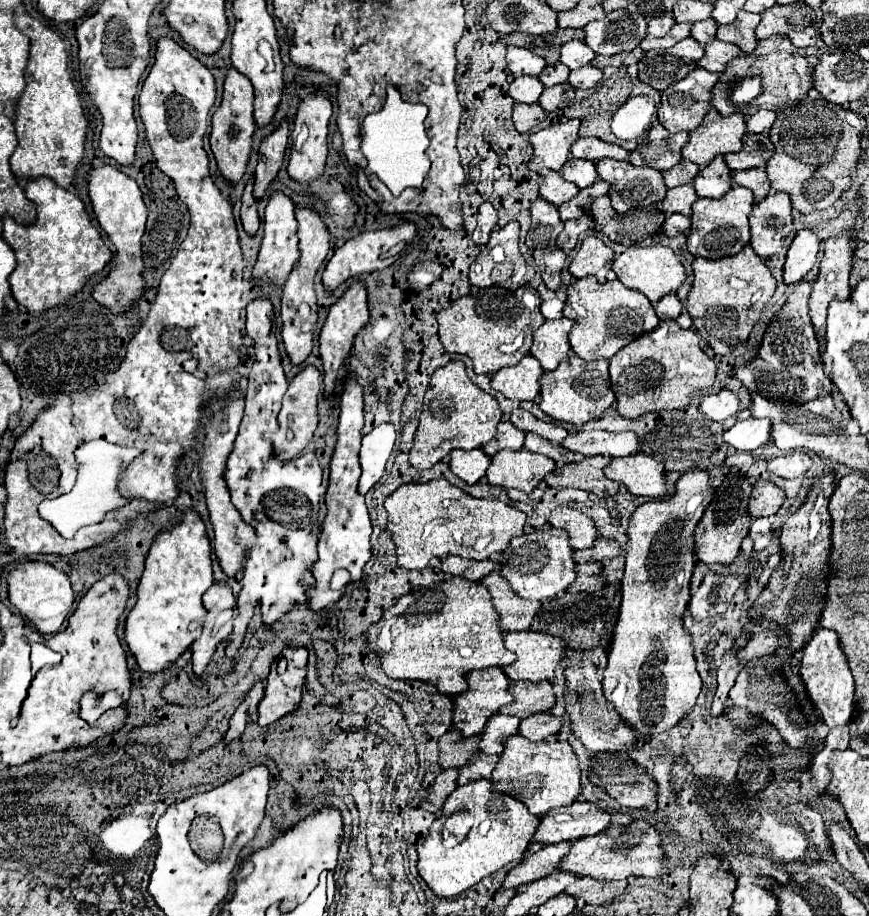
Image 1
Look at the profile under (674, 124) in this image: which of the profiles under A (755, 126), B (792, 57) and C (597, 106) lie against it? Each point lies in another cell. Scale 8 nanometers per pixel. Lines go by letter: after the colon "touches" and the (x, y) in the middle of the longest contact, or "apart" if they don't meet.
A: apart
B: touches (711, 90)
C: touches (660, 100)

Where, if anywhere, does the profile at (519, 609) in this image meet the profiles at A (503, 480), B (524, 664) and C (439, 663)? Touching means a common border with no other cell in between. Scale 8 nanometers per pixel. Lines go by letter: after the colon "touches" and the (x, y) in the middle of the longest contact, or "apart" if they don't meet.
A: apart
B: touches (516, 631)
C: touches (492, 606)

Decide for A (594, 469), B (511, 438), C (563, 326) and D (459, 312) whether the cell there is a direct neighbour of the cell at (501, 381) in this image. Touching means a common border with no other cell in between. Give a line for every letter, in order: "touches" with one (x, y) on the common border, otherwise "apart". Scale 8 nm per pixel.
A: apart
B: apart
C: touches (537, 361)
D: touches (508, 365)

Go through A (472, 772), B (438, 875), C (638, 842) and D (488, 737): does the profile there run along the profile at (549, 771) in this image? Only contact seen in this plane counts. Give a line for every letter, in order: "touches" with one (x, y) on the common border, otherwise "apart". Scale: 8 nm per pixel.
A: touches (494, 768)
B: touches (513, 798)
C: apart
D: touches (503, 743)

